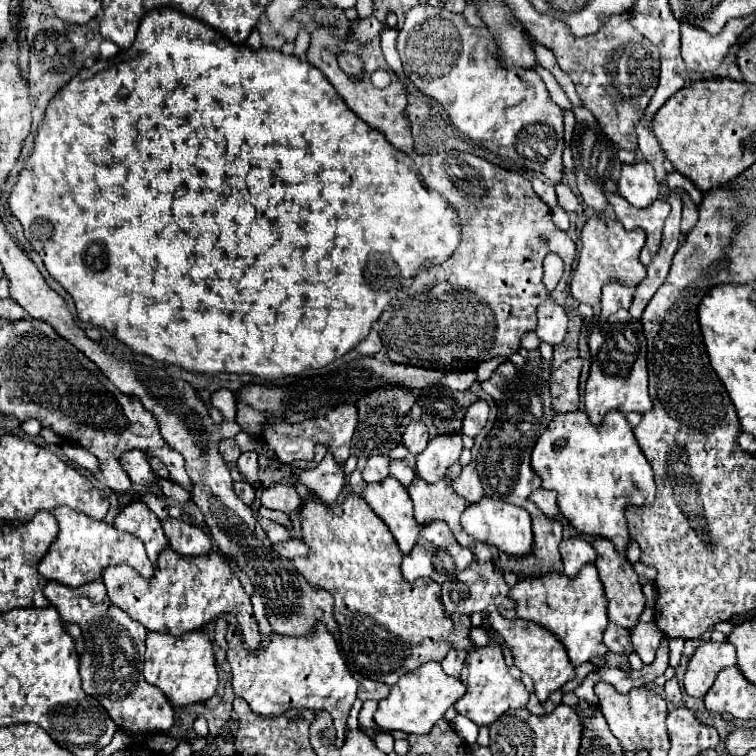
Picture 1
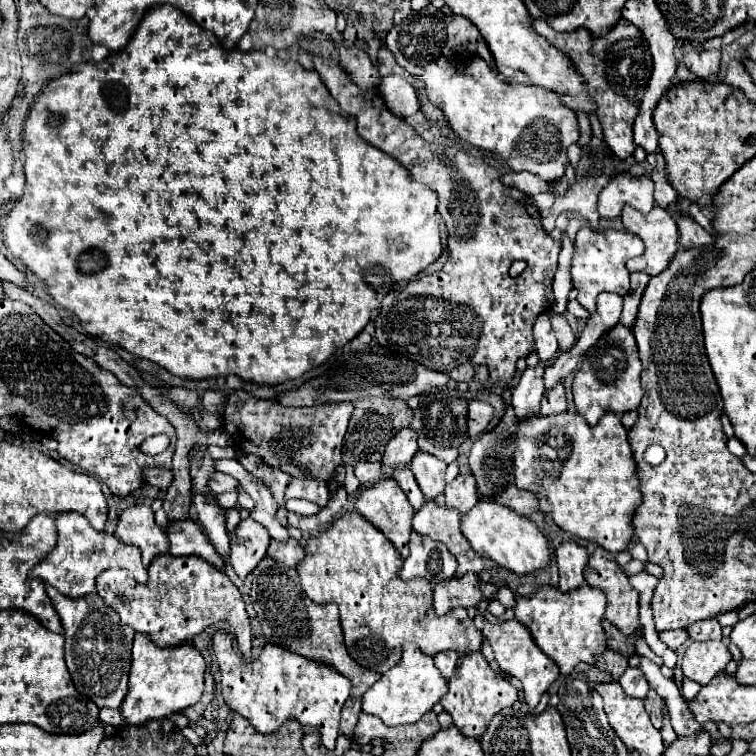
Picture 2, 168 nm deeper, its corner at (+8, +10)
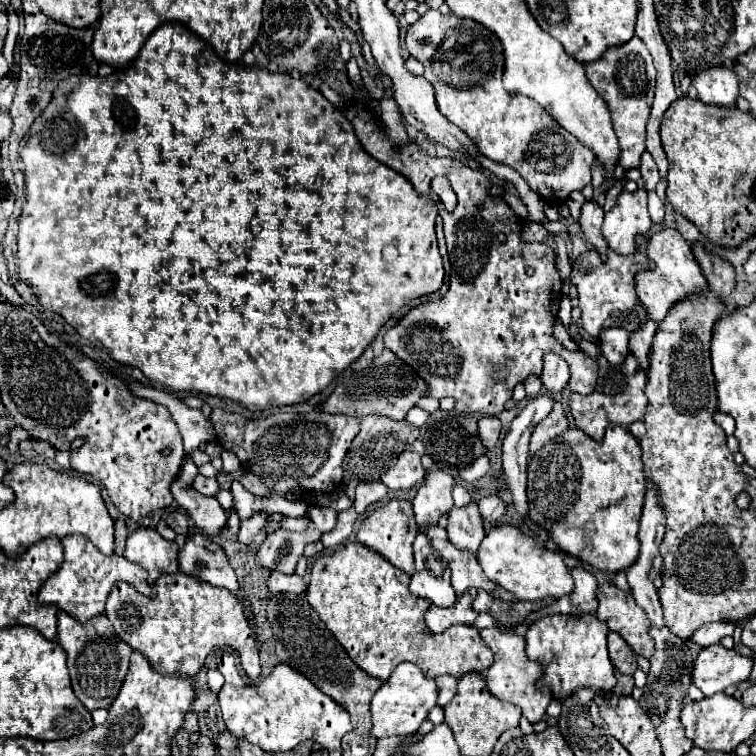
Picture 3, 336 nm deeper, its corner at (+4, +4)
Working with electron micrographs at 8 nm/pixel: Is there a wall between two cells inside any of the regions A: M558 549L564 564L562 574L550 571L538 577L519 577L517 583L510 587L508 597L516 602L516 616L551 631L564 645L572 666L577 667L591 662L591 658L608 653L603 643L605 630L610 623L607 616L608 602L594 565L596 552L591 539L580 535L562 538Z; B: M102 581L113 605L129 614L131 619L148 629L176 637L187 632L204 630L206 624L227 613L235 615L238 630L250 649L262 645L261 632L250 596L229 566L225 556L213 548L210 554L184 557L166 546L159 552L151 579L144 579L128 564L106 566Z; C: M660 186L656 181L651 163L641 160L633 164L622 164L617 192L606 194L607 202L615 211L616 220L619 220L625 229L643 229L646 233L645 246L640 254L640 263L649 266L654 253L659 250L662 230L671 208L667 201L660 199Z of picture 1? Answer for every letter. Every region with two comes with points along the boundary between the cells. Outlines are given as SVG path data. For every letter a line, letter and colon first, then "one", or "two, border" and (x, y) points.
A: two, border (593, 562), (589, 561), (574, 577), (569, 577), (564, 571)
B: one
C: two, border (617, 191), (630, 204), (638, 207), (649, 205), (658, 198)

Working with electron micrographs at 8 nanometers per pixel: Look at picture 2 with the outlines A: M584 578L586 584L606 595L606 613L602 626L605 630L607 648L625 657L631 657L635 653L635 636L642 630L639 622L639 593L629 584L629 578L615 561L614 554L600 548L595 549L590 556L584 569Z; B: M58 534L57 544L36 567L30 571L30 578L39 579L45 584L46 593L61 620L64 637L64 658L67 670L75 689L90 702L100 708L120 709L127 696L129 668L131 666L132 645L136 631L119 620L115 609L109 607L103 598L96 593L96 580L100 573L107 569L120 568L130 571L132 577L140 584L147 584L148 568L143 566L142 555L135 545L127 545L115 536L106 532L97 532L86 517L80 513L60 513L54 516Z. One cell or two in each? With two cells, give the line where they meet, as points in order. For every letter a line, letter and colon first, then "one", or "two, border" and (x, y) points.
A: two, border (604, 618), (612, 622), (624, 634), (634, 637)
B: two, border (45, 584), (50, 584), (57, 591), (71, 599), (77, 599), (92, 592), (95, 593)

